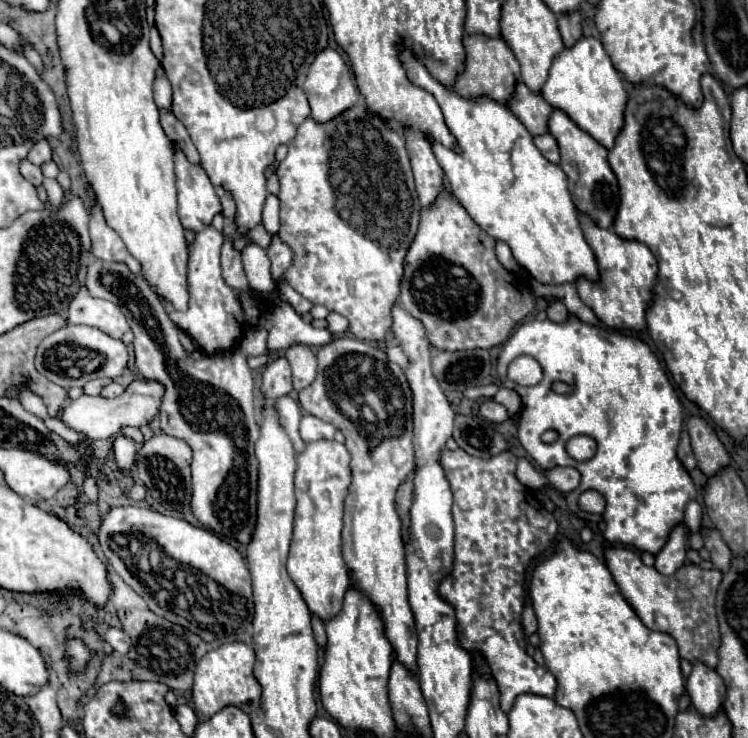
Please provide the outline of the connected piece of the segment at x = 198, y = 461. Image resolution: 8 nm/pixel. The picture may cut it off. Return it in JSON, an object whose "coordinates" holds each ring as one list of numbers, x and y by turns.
{"coordinates":[[93,260,87,268,85,286,91,296,111,300,123,310,135,334,133,348,139,374,147,380,159,380,167,388,159,414,161,430,185,440,193,450,193,514,209,530,247,544,257,510,253,444,259,436,259,426,253,408,253,378,245,356,265,354,267,330,249,328,239,344,239,352,215,354,207,356,207,362,197,362,181,346,179,328,167,316,161,300,125,264]]}

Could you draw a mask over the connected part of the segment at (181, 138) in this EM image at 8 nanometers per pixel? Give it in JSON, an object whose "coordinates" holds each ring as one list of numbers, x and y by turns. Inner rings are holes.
{"coordinates":[[159,108,159,120,161,120,161,126,163,126,165,134,171,136,171,138,179,144,179,148,183,150,183,154,187,156,187,160,189,160,191,164,201,164,199,152,197,152,197,148,193,146,189,134,187,134,187,130,185,130,185,126,183,126,167,108]]}

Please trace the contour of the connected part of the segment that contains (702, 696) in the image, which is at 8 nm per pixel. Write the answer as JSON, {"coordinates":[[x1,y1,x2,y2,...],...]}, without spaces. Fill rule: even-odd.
{"coordinates":[[695,662,693,672,687,678,687,694,691,698,691,706,701,716,715,716,725,700,725,684,715,670]]}

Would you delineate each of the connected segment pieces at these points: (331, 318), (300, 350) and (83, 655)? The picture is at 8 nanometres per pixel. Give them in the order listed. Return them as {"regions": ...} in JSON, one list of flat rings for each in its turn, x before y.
{"regions":[[[331,312,325,320,327,320,327,330,329,330,333,336,345,334,345,330,347,330,347,320,345,320,341,314]],[[291,344,285,350,285,358,291,364,293,370,293,388,299,392,301,388,309,386,315,380,317,374,317,362,315,362,315,354,309,346,305,344]],[[69,640,67,654,69,654,69,670,71,670,71,672,83,670,85,664,87,664,87,660,91,658,89,650,83,646,81,640]]]}

